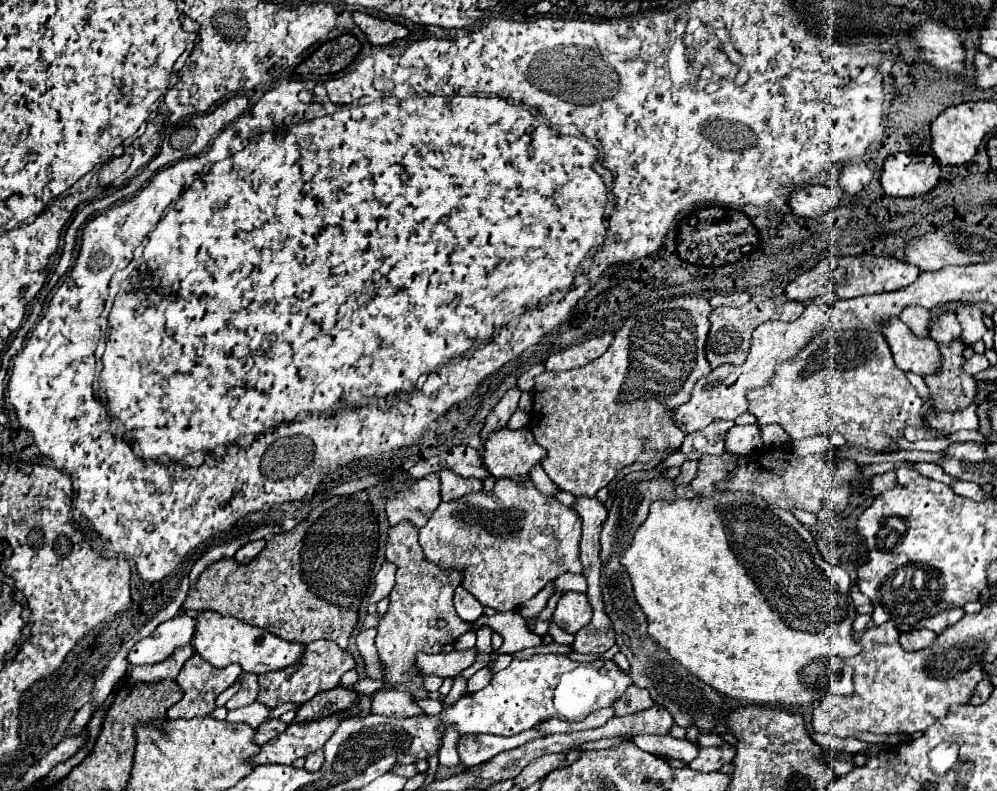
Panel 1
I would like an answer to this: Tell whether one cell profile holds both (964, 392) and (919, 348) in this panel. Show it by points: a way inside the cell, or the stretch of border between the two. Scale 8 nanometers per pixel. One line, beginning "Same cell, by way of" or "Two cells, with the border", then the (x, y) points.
Two cells, with the border (923, 378), (926, 375), (934, 375), (934, 373), (938, 371), (938, 369), (941, 367), (942, 356), (939, 354), (939, 344)

